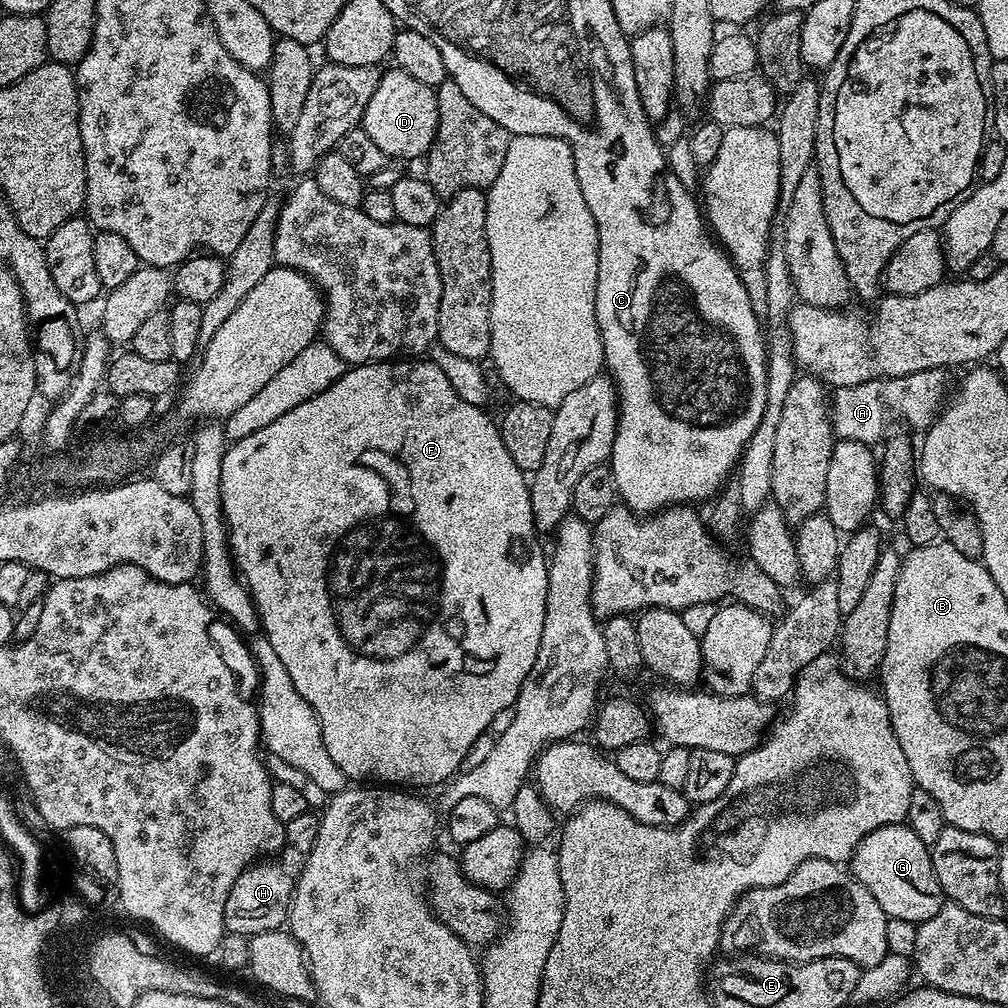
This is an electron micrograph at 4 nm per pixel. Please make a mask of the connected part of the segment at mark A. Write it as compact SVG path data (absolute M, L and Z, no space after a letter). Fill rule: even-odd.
M931 368L918 370L918 374L890 376L862 382L858 386L835 389L830 400L832 431L839 439L876 446L885 439L889 431L888 419L891 416L905 420L909 429L926 430L936 421L945 403L946 393L949 391L948 376L949 373L945 369Z

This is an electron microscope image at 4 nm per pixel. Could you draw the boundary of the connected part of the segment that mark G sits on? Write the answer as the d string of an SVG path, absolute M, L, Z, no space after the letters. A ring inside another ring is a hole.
M907 823L887 824L866 834L866 838L862 838L862 842L854 850L850 871L858 882L862 882L862 886L866 886L866 890L870 890L870 894L874 894L878 906L882 906L887 916L903 918L906 922L918 925L934 918L934 914L938 914L938 910L946 902L942 886L934 874L929 845L924 844L922 838L918 838L918 834L908 828Z

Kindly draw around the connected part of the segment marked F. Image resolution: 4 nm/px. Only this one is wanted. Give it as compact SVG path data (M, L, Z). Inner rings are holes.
M401 358L395 362L358 364L349 367L345 371L344 376L338 378L338 382L334 382L326 390L322 390L322 394L302 402L302 406L294 406L294 410L290 410L286 414L282 414L282 418L270 422L270 426L262 426L262 430L250 434L250 438L242 438L235 441L222 458L222 506L224 507L224 521L228 524L228 535L230 537L230 547L234 563L242 573L242 579L248 591L252 594L252 601L256 604L256 613L260 616L262 635L268 639L270 646L274 646L274 651L278 653L278 658L282 658L282 666L286 666L286 674L290 674L290 682L294 682L294 690L298 690L298 694L302 694L302 698L306 698L306 702L310 702L310 706L322 726L322 742L326 742L326 751L330 753L330 758L334 758L336 765L344 771L345 777L349 781L379 782L384 786L411 786L416 790L424 790L420 788L428 788L431 784L441 783L440 785L443 785L445 782L451 781L461 771L462 765L460 763L467 758L468 751L476 744L476 739L483 732L487 733L491 729L494 717L500 711L515 705L522 682L530 674L530 670L534 666L534 658L538 658L538 646L542 642L542 626L546 618L549 561L546 559L545 549L543 552L540 549L539 542L536 541L538 536L534 514L532 513L532 494L526 474L510 458L510 453L506 450L503 434L500 432L497 421L495 419L492 421L484 411L485 409L481 405L471 404L470 402L465 402L462 398L458 398L458 394L454 391L454 386L450 386L446 374L442 374L442 370L438 370L438 366L432 363L431 359ZM328 572L348 572L348 640L344 637L344 632L340 629L339 622L336 621L336 608L332 605L331 594L328 593ZM431 596L436 599L436 617L433 620L424 621L419 616L419 612L423 610L424 603ZM371 640L385 640L386 643L392 644L392 648L396 652L403 650L403 640L408 644L413 644L409 646L408 652L402 653L401 656L380 657L372 656L371 650L368 649L368 643Z

